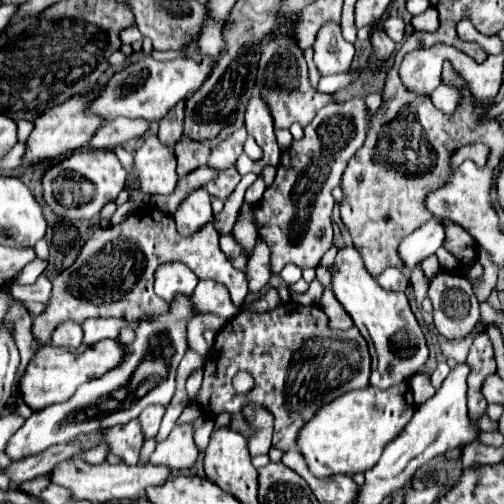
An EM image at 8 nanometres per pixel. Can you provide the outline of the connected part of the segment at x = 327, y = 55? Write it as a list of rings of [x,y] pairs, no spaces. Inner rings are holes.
[[[329,21],[317,31],[313,49],[315,49],[315,65],[321,71],[321,75],[345,73],[351,69],[355,49],[349,41],[343,39],[339,23]]]

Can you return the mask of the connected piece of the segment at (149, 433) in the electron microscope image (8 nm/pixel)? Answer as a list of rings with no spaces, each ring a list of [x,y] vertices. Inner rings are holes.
[[[149,405],[145,409],[145,413],[141,413],[139,421],[141,421],[141,427],[143,427],[147,439],[151,439],[151,437],[157,435],[161,419],[163,419],[163,413],[165,413],[165,409],[161,409],[161,405]]]

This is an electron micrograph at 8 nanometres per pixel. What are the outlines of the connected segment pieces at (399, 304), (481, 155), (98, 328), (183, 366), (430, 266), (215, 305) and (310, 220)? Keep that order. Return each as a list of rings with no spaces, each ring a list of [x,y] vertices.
[[[341,247],[331,265],[331,289],[341,307],[351,315],[355,325],[365,325],[369,337],[377,351],[377,367],[371,373],[369,383],[379,389],[389,389],[407,377],[415,375],[427,361],[429,351],[425,345],[425,335],[409,307],[405,293],[385,291],[377,285],[375,277],[363,267],[363,261],[355,247]]]
[[[465,145],[465,147],[461,147],[461,151],[457,151],[453,155],[453,167],[459,167],[465,159],[471,159],[479,167],[483,167],[483,163],[487,163],[487,155],[489,155],[489,151],[483,145]]]
[[[113,317],[111,319],[89,319],[81,325],[85,333],[85,345],[93,345],[101,339],[115,339],[119,329],[125,325],[127,325],[125,321],[117,321]]]
[[[187,351],[187,355],[181,359],[181,363],[179,363],[179,369],[177,369],[177,393],[175,393],[175,401],[185,401],[185,381],[187,381],[187,377],[191,375],[191,371],[193,369],[197,369],[197,367],[201,367],[203,365],[203,357],[199,357],[197,353],[193,353],[193,351]]]
[[[431,255],[421,263],[421,267],[427,278],[433,278],[440,270],[441,266],[436,255]]]
[[[213,279],[199,281],[199,285],[193,291],[193,303],[197,307],[197,313],[209,311],[225,321],[229,321],[235,313],[239,313],[239,307],[233,305],[229,291],[221,283],[217,285]]]
[[[351,99],[345,103],[325,105],[315,119],[305,127],[305,137],[301,141],[293,141],[293,145],[281,153],[281,165],[277,167],[277,177],[271,187],[267,187],[263,199],[253,207],[255,225],[259,229],[261,239],[269,245],[273,257],[273,273],[279,273],[287,263],[295,263],[297,267],[317,267],[321,257],[331,249],[333,227],[331,227],[331,211],[333,211],[333,187],[339,185],[341,175],[355,155],[355,151],[363,145],[367,135],[371,113],[363,99]]]

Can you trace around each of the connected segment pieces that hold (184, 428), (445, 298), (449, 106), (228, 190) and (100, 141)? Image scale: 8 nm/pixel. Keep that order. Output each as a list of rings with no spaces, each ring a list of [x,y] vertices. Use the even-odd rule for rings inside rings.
[[[177,425],[169,433],[169,437],[157,443],[157,449],[151,453],[149,463],[165,465],[175,471],[187,471],[197,461],[197,445],[193,439],[193,425]]]
[[[453,273],[431,279],[429,299],[433,303],[433,325],[445,339],[465,339],[479,323],[479,301],[471,285]]]
[[[439,85],[433,93],[431,93],[431,101],[437,109],[445,111],[445,113],[453,113],[457,109],[457,101],[459,101],[459,91],[447,85]]]
[[[231,167],[231,169],[225,169],[225,171],[219,171],[219,177],[217,177],[217,181],[213,183],[213,185],[209,185],[209,193],[213,195],[213,197],[217,197],[217,199],[221,199],[221,201],[225,201],[231,193],[233,193],[233,189],[237,187],[237,183],[241,181],[241,175],[237,173],[237,169],[235,167]]]
[[[117,117],[111,123],[101,125],[101,129],[93,135],[91,145],[95,149],[107,149],[113,145],[121,145],[129,139],[143,137],[149,131],[149,121],[147,119],[127,119],[127,117]]]

